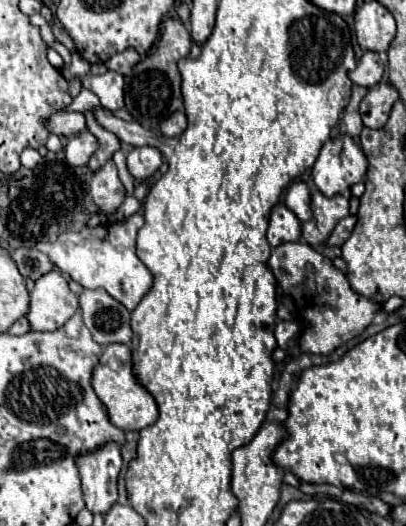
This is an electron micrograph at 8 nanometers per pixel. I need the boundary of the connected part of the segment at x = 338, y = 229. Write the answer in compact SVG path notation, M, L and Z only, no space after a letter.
M347 216L347 218L343 218L341 222L337 222L333 234L329 236L327 246L341 246L341 244L349 238L353 226L355 226L355 216Z

